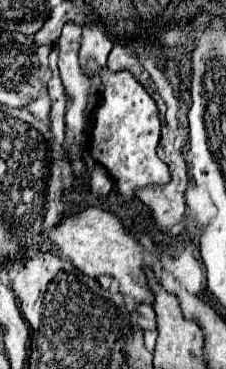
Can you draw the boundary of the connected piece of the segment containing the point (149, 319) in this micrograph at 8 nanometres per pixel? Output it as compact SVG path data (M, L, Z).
M149 304L137 306L137 324L143 330L157 330L157 316L155 316L153 306L149 306Z

